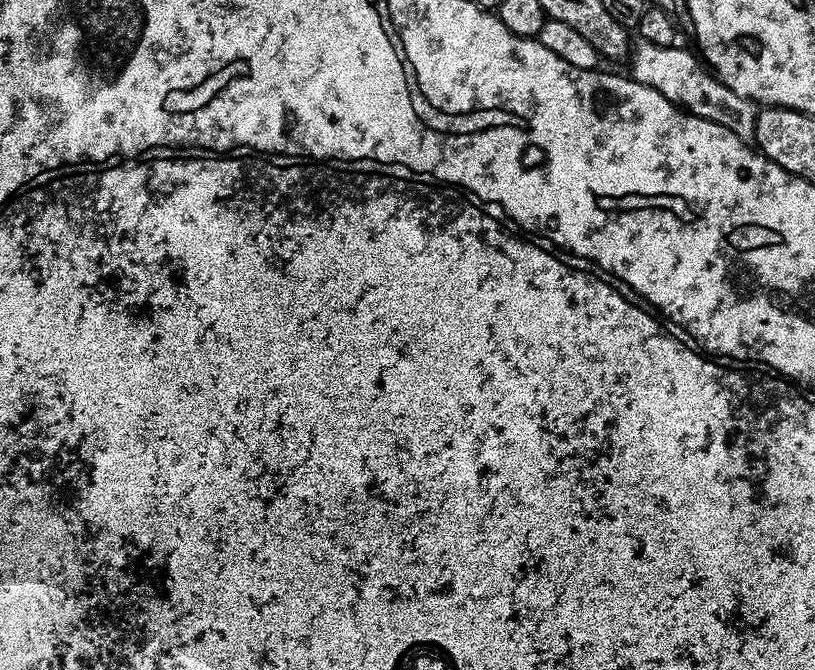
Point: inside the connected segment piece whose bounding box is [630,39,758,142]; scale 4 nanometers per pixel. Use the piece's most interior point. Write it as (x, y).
(678, 75)

